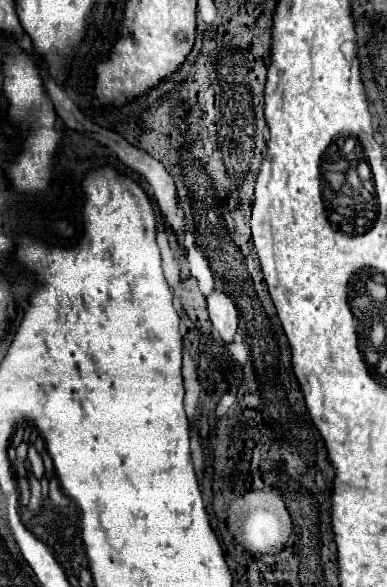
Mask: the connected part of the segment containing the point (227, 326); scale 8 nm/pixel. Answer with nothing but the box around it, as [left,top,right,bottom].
[207,289,237,343]

